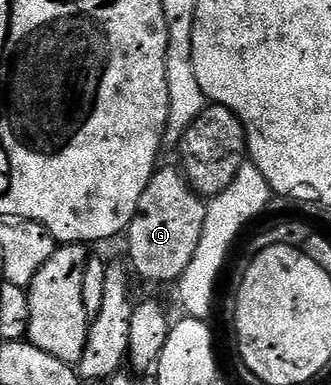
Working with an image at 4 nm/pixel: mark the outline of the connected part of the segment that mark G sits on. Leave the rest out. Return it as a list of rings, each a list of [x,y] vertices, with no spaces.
[[[161,166],[152,176],[150,185],[146,185],[146,193],[142,193],[142,201],[138,201],[138,209],[126,232],[128,255],[132,258],[131,270],[135,274],[137,271],[142,278],[149,279],[152,283],[175,284],[182,277],[191,258],[194,257],[195,250],[201,240],[207,209],[207,202],[191,187],[182,170],[176,167],[174,169]]]

